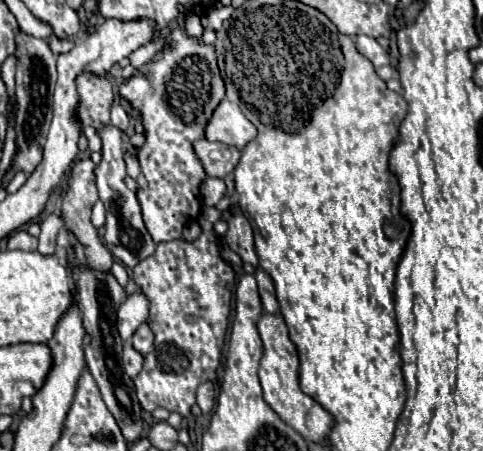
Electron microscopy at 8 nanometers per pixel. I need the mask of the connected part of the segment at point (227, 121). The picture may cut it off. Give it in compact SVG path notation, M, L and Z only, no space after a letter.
M223 100L215 110L215 116L207 124L207 140L223 142L243 150L257 136L257 128L247 120L241 108L229 100Z

